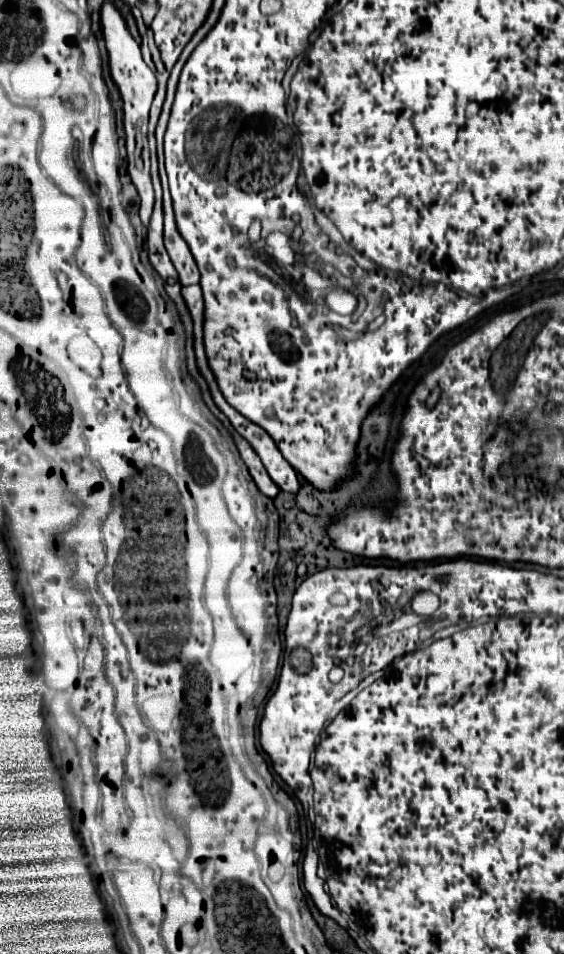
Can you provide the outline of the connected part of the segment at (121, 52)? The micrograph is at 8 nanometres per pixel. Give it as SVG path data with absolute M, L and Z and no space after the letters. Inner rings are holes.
M105 1L101 5L101 25L103 25L103 37L109 53L109 67L111 67L111 77L117 83L123 99L123 121L125 121L125 147L127 147L127 169L131 175L133 185L139 191L141 197L141 221L145 227L149 227L149 217L153 213L153 185L149 177L149 145L147 145L147 121L149 121L149 107L153 101L153 95L157 91L157 79L153 71L145 65L139 43L133 39L133 35L127 29L127 23L121 15L121 11L111 3Z

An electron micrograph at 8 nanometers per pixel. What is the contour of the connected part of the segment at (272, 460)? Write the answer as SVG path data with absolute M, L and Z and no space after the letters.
M269 437L269 445L253 445L253 449L261 457L269 477L281 487L281 491L287 491L287 493L299 491L301 483L299 483L297 471L285 461L285 457L281 455L281 451L277 449L277 445L271 437Z

